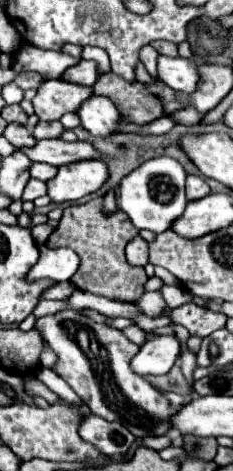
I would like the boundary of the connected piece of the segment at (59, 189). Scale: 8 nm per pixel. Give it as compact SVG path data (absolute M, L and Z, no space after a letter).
M77 161L59 167L59 173L47 181L47 195L55 203L77 201L95 193L109 179L109 169L103 161Z

